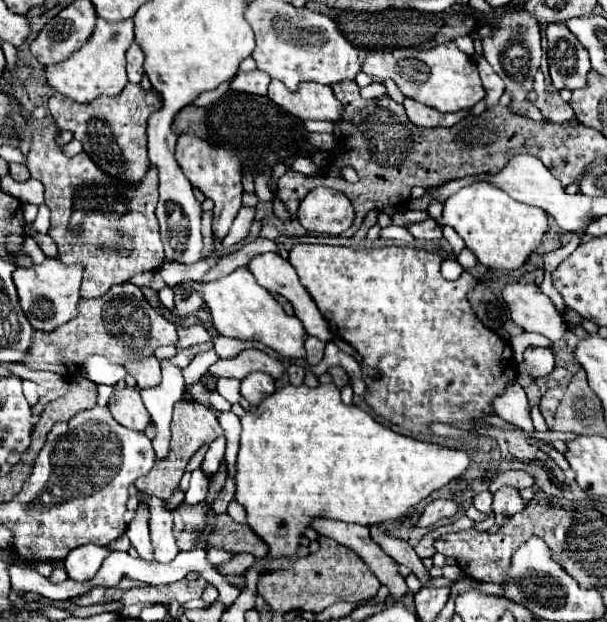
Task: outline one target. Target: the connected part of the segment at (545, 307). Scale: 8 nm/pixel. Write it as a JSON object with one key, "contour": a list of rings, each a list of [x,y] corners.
{"contour":[[[510,283],[502,289],[502,297],[510,309],[510,317],[524,331],[540,333],[552,343],[562,339],[566,329],[562,315],[538,285]]]}

